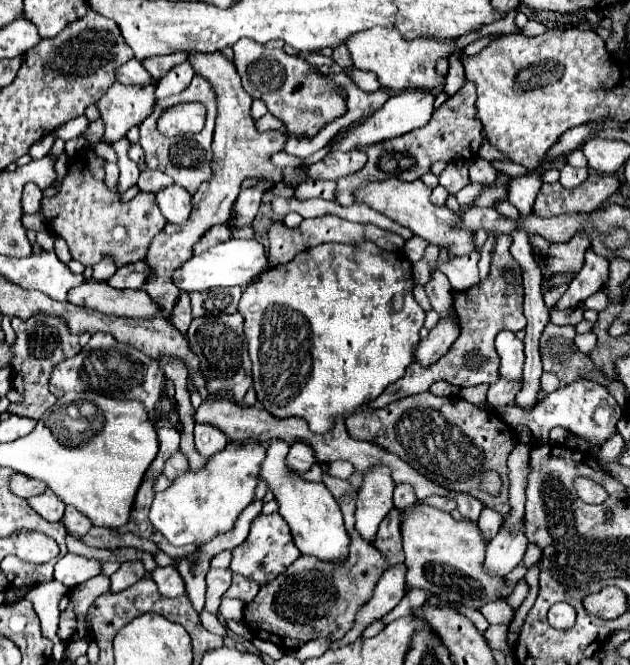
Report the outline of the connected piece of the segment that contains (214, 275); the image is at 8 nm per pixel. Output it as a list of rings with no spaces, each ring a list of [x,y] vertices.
[[[229,238],[227,242],[221,242],[219,246],[213,246],[211,250],[203,254],[195,254],[191,260],[187,260],[175,274],[173,282],[179,290],[195,292],[195,290],[207,290],[215,286],[247,286],[251,280],[259,278],[263,272],[273,270],[277,264],[271,262],[271,258],[265,252],[265,246],[259,240],[239,240]]]

